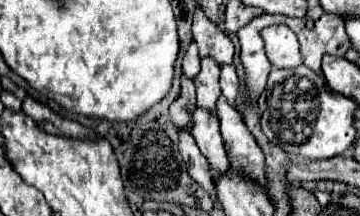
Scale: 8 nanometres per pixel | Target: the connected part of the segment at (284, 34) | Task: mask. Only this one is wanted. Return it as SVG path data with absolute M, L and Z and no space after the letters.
M272 25L262 29L262 41L266 45L266 55L272 67L294 69L302 65L302 55L298 51L296 35L286 25Z

